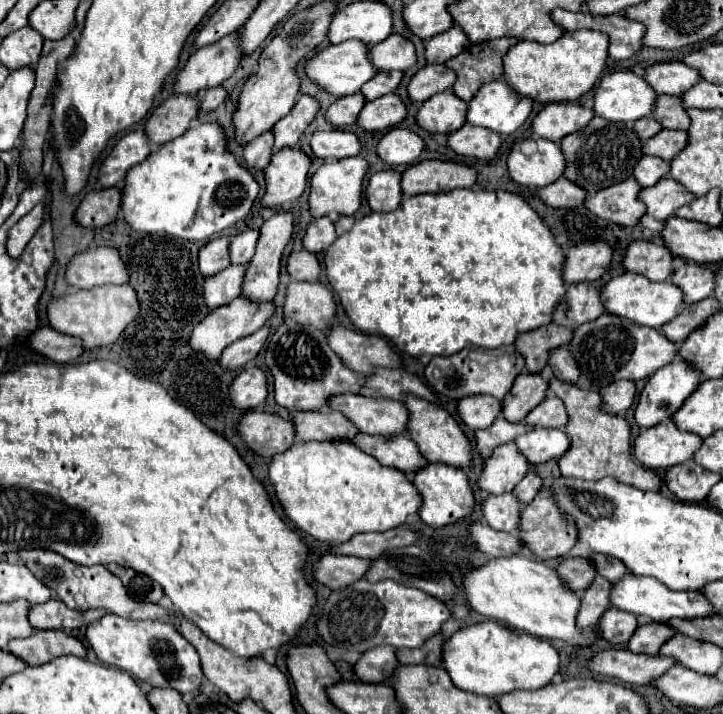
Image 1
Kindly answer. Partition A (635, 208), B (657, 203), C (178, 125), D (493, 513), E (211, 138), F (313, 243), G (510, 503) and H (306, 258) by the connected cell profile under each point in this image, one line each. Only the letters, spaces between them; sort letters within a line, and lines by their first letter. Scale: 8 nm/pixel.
A
B
C
D G
E
F
H

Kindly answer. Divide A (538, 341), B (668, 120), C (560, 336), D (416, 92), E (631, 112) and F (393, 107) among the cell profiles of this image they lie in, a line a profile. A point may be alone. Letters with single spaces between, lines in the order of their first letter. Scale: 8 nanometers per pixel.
A C
B
D
E
F

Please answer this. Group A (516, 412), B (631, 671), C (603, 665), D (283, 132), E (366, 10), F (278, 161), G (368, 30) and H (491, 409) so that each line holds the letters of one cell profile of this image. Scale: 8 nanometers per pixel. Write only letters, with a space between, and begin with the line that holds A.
A
B C
D
E G
F
H

